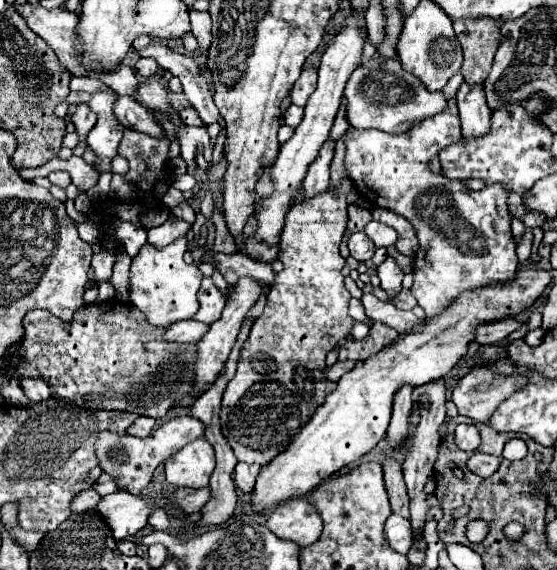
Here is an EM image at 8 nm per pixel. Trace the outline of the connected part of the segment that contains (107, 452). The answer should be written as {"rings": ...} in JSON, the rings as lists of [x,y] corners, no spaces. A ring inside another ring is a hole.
{"rings":[[[179,416],[179,418],[171,418],[169,422],[165,422],[163,426],[159,426],[151,436],[139,440],[133,438],[129,434],[113,434],[113,432],[103,432],[97,440],[97,456],[99,456],[99,464],[103,468],[103,472],[111,474],[121,490],[127,492],[137,492],[141,494],[141,490],[149,484],[153,470],[167,460],[167,456],[171,456],[171,452],[177,452],[179,448],[183,448],[183,444],[189,444],[191,440],[197,440],[199,436],[203,436],[205,432],[205,424],[193,416]]]}

